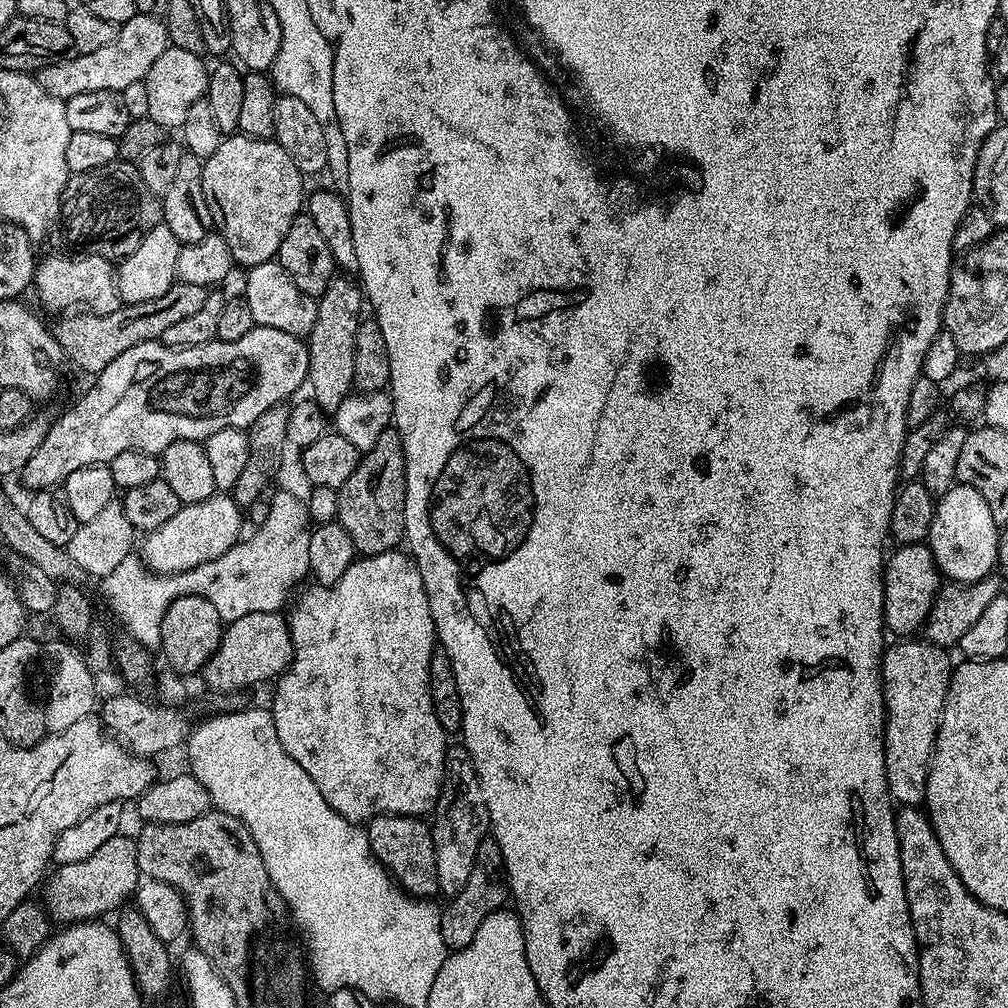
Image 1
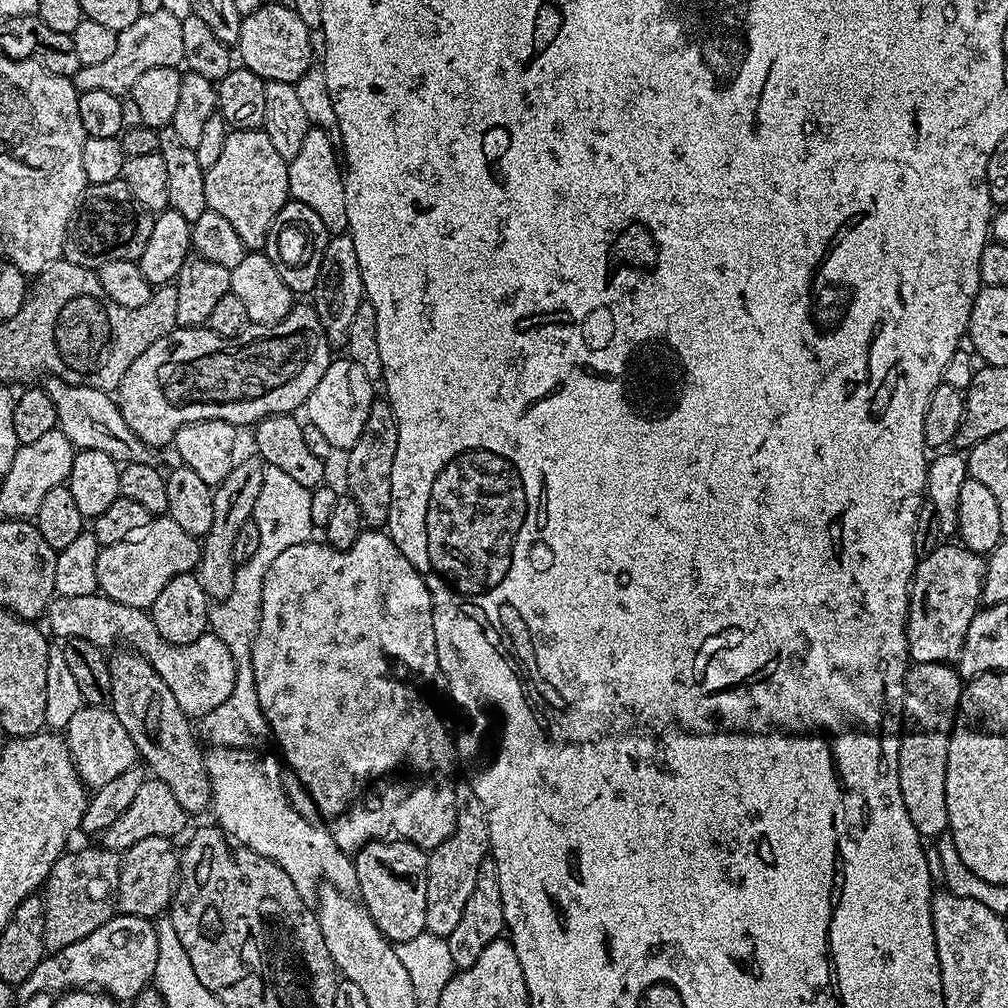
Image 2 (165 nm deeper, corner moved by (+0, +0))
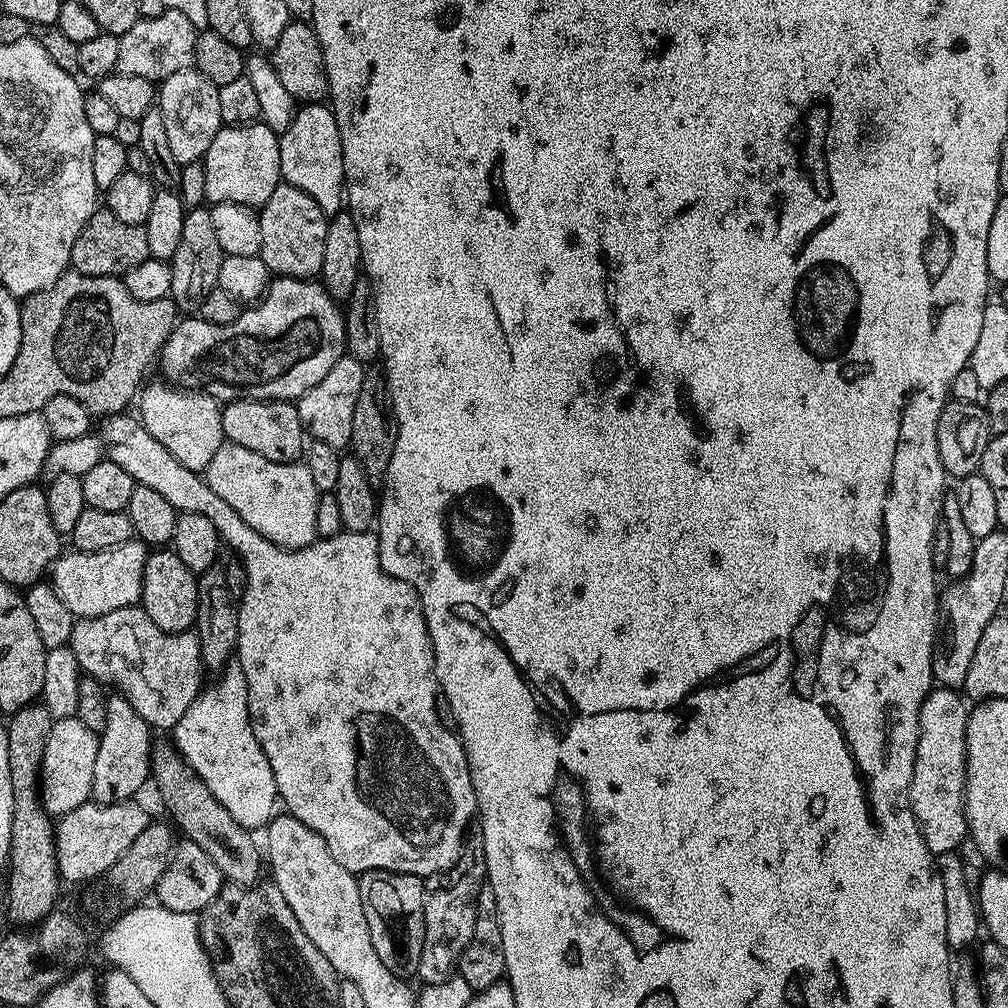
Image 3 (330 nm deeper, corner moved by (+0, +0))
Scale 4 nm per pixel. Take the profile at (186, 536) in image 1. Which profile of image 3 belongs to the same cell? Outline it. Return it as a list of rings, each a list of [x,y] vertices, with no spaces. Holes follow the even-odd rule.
[[[135,538],[122,542],[119,546],[110,546],[110,550],[68,550],[57,556],[56,561],[52,563],[50,583],[58,598],[66,602],[73,617],[87,618],[110,614],[110,610],[139,605],[140,587],[149,555],[149,545]]]

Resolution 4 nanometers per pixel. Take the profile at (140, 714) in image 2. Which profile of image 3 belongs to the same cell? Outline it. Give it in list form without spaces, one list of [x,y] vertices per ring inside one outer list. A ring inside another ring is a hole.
[[[157,743],[152,749],[152,771],[151,777],[153,783],[156,782],[156,788],[161,800],[166,804],[167,810],[170,812],[173,820],[176,822],[175,827],[182,830],[181,835],[196,845],[200,846],[202,850],[206,851],[214,861],[220,873],[229,883],[242,885],[244,887],[253,887],[259,883],[261,879],[260,868],[263,869],[264,862],[262,859],[262,850],[254,842],[251,831],[244,828],[242,825],[234,822],[234,818],[230,817],[226,808],[222,807],[221,803],[214,798],[214,794],[206,788],[206,784],[202,782],[188,763],[183,760],[179,752],[171,743],[165,744]]]

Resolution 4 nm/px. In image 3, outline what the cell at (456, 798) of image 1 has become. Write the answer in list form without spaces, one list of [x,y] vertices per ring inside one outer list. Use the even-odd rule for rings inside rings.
[[[480,850],[465,851],[454,866],[424,880],[424,945],[418,973],[424,984],[444,984],[457,971],[462,950],[474,934],[478,894],[485,887],[484,854]]]

